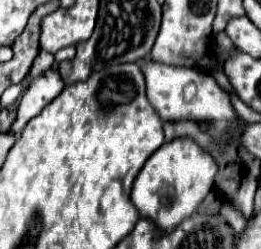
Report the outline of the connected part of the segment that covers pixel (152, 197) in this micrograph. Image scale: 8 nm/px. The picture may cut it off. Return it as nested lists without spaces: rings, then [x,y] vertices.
[[[177,137],[169,143],[163,143],[147,159],[133,183],[131,201],[141,211],[141,217],[155,221],[163,231],[175,229],[175,225],[179,225],[183,217],[189,217],[205,199],[205,195],[213,189],[217,171],[219,169],[215,159],[207,155],[193,139]]]

